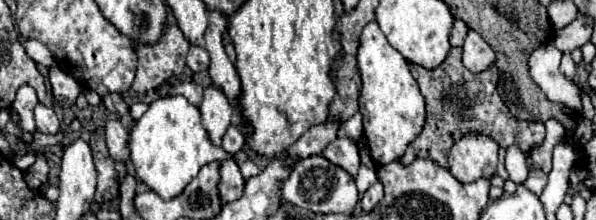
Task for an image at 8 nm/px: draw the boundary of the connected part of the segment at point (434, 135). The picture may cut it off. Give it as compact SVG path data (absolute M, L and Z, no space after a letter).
M452 48L442 62L442 66L434 70L426 70L418 64L408 62L412 76L416 78L420 92L426 100L426 124L422 132L406 146L406 152L402 156L402 162L412 162L412 156L420 158L432 158L434 162L448 168L448 152L456 140L460 140L466 134L484 134L490 136L500 144L500 148L518 146L524 154L528 154L532 148L540 146L544 140L544 124L538 122L526 122L526 128L520 126L520 120L510 116L506 104L502 102L498 90L496 90L496 66L490 66L488 70L480 74L472 74L462 64L462 48Z

